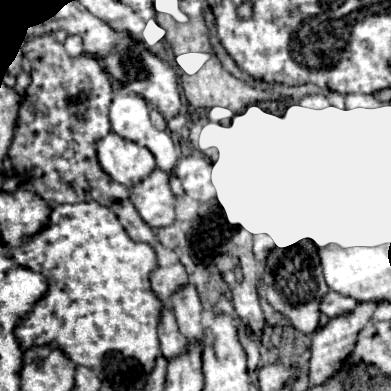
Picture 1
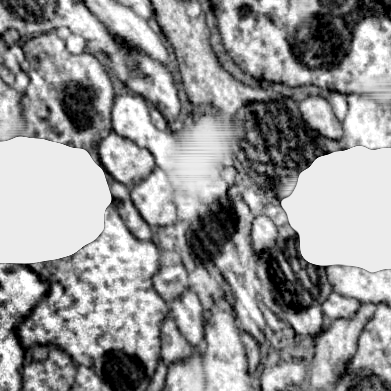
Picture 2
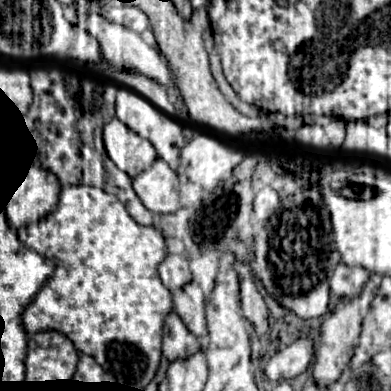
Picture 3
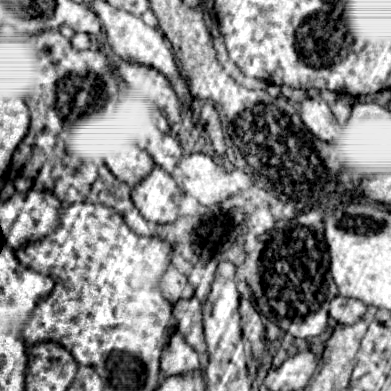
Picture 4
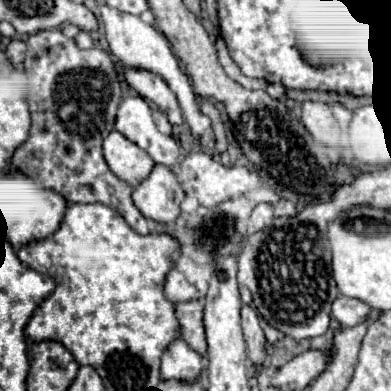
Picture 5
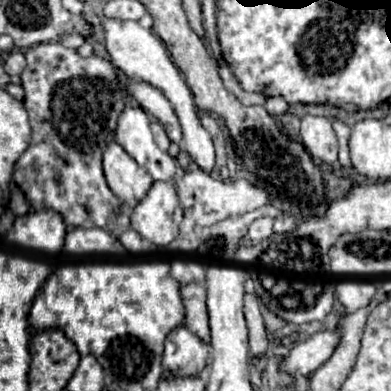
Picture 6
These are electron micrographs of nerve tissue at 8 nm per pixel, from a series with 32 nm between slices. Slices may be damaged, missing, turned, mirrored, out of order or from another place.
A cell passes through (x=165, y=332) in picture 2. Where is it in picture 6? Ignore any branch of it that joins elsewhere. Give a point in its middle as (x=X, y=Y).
(x=185, y=353)

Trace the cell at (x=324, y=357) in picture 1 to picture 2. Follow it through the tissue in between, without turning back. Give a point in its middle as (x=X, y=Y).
(x=333, y=347)

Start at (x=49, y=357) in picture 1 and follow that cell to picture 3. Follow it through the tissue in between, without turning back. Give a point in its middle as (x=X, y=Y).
(x=52, y=359)

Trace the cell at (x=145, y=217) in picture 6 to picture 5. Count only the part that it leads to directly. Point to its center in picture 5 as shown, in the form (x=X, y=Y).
(x=160, y=197)

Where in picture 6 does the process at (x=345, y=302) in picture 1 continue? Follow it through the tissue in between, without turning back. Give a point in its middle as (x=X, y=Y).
(x=354, y=293)

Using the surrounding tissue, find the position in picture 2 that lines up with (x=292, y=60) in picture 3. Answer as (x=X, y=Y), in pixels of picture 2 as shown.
(x=296, y=34)

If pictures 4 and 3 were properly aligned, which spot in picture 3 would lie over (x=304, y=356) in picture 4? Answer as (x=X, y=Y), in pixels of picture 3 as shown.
(x=307, y=341)

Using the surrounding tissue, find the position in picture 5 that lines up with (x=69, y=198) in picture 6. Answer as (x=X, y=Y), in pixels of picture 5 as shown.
(x=71, y=179)

